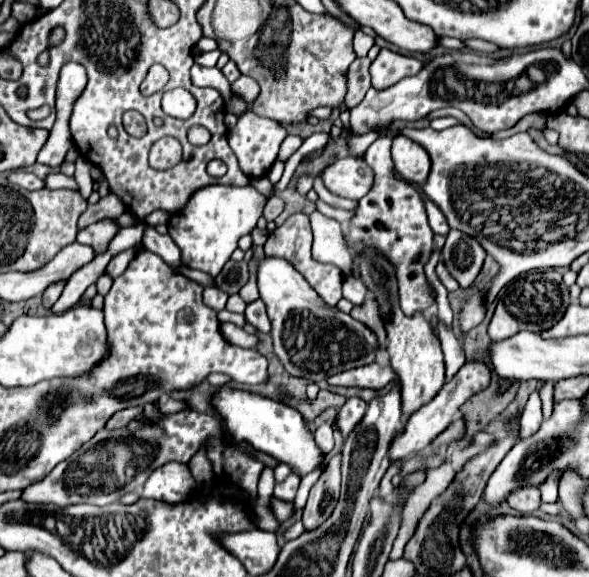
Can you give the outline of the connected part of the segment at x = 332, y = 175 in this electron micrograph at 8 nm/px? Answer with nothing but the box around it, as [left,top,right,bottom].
[319,157,373,199]

